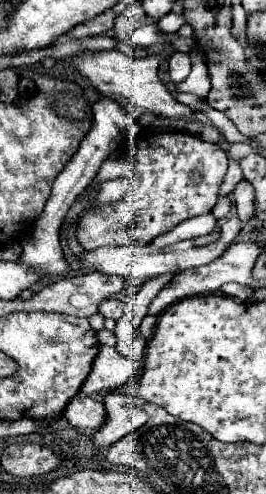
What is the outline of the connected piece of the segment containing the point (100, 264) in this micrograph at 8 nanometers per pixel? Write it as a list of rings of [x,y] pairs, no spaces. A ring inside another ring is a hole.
[[[233,214],[221,226],[221,240],[215,244],[209,244],[209,246],[197,248],[197,246],[193,246],[193,240],[183,240],[169,248],[155,248],[153,244],[151,246],[103,246],[103,248],[97,248],[91,252],[83,252],[79,262],[83,264],[85,270],[97,270],[97,272],[103,272],[109,276],[125,276],[125,278],[145,280],[145,278],[151,278],[151,276],[163,274],[163,272],[175,272],[177,268],[187,270],[187,268],[195,268],[199,264],[211,262],[211,258],[217,258],[219,254],[223,254],[223,250],[227,250],[229,244],[233,244],[233,240],[243,230],[243,226],[245,224],[239,220],[239,216]]]

